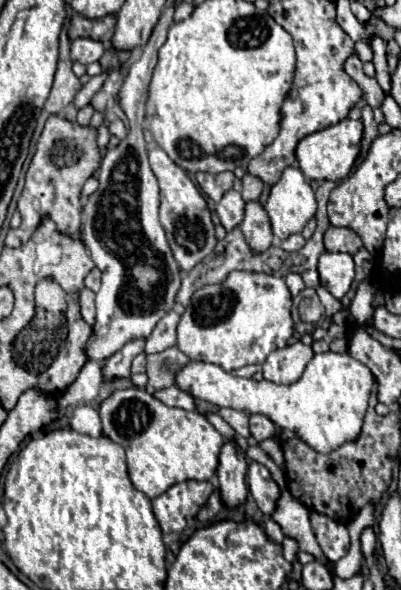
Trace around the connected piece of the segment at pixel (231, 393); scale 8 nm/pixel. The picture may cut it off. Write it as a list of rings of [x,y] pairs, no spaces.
[[[328,350],[316,354],[306,366],[302,378],[290,386],[274,384],[268,380],[254,382],[250,378],[238,378],[208,362],[188,362],[182,366],[176,372],[176,386],[194,398],[208,400],[220,408],[226,406],[252,414],[264,414],[278,428],[294,430],[310,448],[326,454],[360,434],[374,378],[372,372],[350,354]]]

